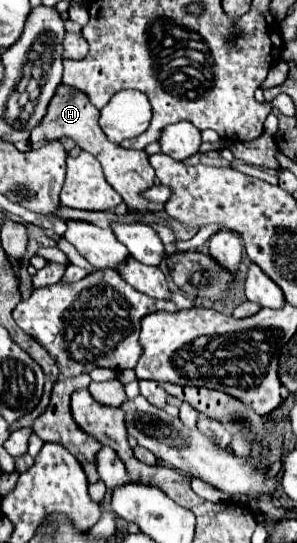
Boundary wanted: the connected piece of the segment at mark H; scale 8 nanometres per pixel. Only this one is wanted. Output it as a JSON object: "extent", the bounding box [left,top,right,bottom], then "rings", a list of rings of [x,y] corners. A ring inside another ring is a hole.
{"extent":[31,83,163,211],"rings":[[[61,83],[57,87],[55,97],[49,103],[47,115],[33,129],[31,141],[33,143],[35,141],[53,141],[63,135],[71,137],[83,151],[89,151],[91,155],[95,155],[99,159],[99,163],[103,165],[105,179],[111,183],[111,187],[115,187],[121,193],[129,211],[159,211],[159,209],[163,209],[163,203],[151,203],[141,197],[141,191],[151,187],[153,179],[155,179],[155,171],[149,165],[149,155],[145,151],[133,151],[133,149],[127,151],[127,149],[121,149],[121,145],[111,143],[107,139],[107,135],[103,133],[103,129],[99,127],[99,109],[95,105],[91,105],[91,101],[87,101],[87,95],[83,91]]]}

